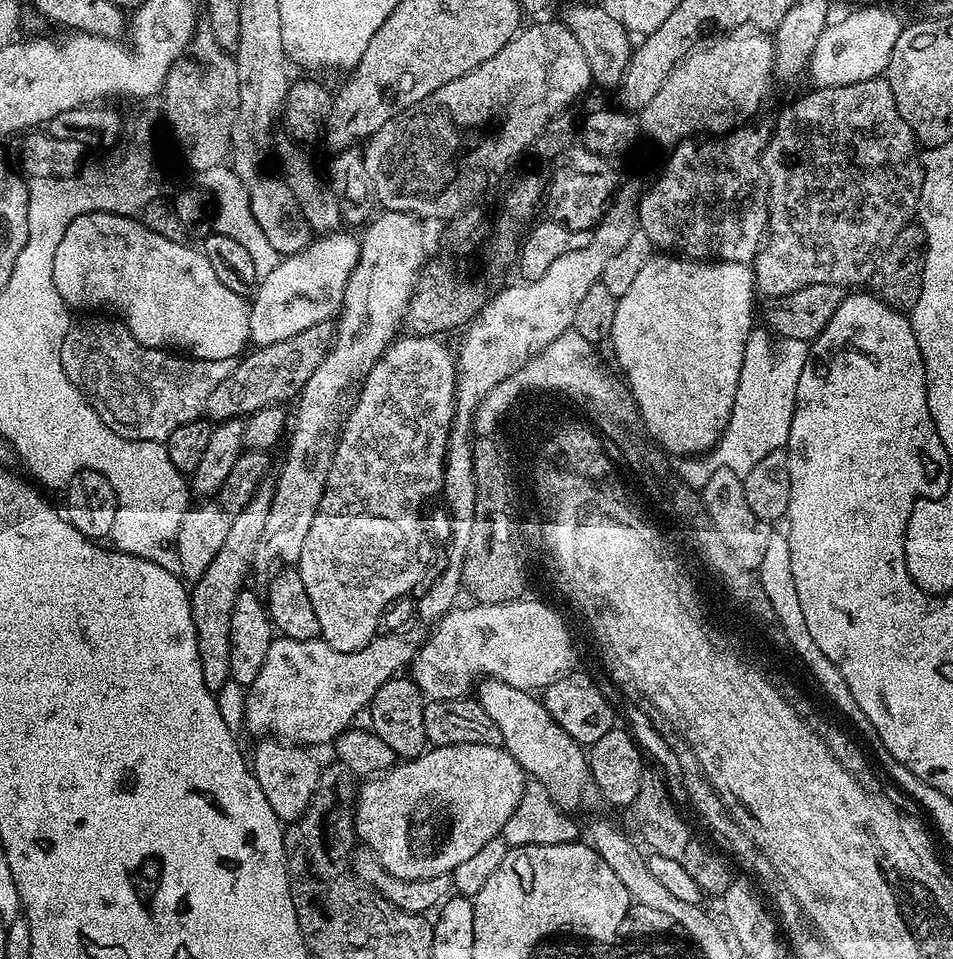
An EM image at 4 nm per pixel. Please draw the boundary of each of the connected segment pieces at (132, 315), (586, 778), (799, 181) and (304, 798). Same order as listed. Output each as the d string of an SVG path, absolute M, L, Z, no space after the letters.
M89 212L83 216L74 218L72 224L69 225L65 232L65 236L62 238L57 252L54 254L54 286L62 294L62 298L65 300L69 309L108 307L113 308L116 312L121 312L121 314L116 314L122 317L122 323L130 330L130 334L134 334L134 338L138 338L138 342L145 344L147 348L175 350L177 353L187 354L189 357L198 360L236 360L250 344L249 301L247 299L243 300L234 289L227 288L224 285L223 278L216 273L217 265L207 251L201 250L199 252L198 249L191 248L190 245L191 243L188 242L182 244L170 242L170 238L162 238L162 234L150 230L139 219L129 218L124 214L117 214L115 212Z
M489 679L480 688L478 699L480 705L486 710L486 714L490 714L490 718L494 718L494 722L498 726L498 730L504 739L502 747L520 763L525 773L535 783L546 786L546 790L554 798L554 802L559 808L565 810L573 810L588 796L588 791L593 791L594 783L588 769L588 757L585 749L570 734L566 734L566 730L562 730L562 726L558 726L558 722L554 722L554 718L544 708L543 703L539 699L536 700L531 691L523 688L515 688L509 684L504 684L501 680Z
M877 78L866 82L854 82L850 86L834 86L833 88L816 88L805 94L801 100L796 100L776 120L776 129L771 129L768 145L760 157L763 179L768 179L768 230L764 237L760 251L754 261L754 284L769 298L788 296L791 292L802 290L811 284L838 284L848 286L851 280L867 281L874 268L868 265L872 255L883 253L884 249L896 239L898 230L902 230L910 223L918 212L920 204L920 190L924 186L924 168L922 160L916 157L918 141L910 126L902 118L894 102L894 90L890 90L887 79Z
M264 738L256 748L256 757L251 757L250 768L260 787L260 794L278 814L281 822L295 822L312 805L312 796L320 787L322 764L311 756L304 746L293 746L276 738Z

